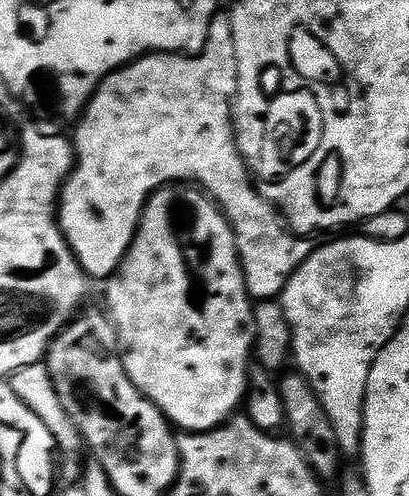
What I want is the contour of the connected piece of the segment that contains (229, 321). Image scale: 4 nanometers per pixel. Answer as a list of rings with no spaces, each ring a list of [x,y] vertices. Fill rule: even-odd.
[[[174,183],[172,185],[166,185],[163,189],[158,189],[156,193],[152,193],[149,197],[149,201],[145,205],[145,209],[141,212],[141,222],[137,228],[137,234],[135,239],[131,243],[131,247],[125,253],[124,259],[121,261],[121,266],[117,268],[117,272],[112,277],[108,278],[107,285],[109,290],[106,291],[105,297],[109,300],[109,309],[107,308],[108,316],[113,322],[113,328],[117,331],[117,344],[119,346],[119,352],[121,354],[121,362],[123,367],[127,371],[127,375],[131,379],[131,383],[135,383],[135,387],[138,391],[148,399],[152,405],[154,405],[166,419],[170,421],[178,430],[186,433],[206,433],[212,429],[219,428],[220,425],[225,424],[230,420],[242,408],[245,400],[245,392],[247,391],[247,375],[249,374],[249,366],[254,360],[255,354],[253,351],[253,336],[255,335],[255,319],[253,318],[253,306],[255,304],[252,297],[250,297],[247,287],[245,286],[245,276],[241,270],[241,260],[239,259],[239,246],[237,244],[237,237],[233,233],[233,226],[225,217],[224,212],[219,210],[219,206],[208,192],[202,191],[200,188],[194,187],[189,183]]]

